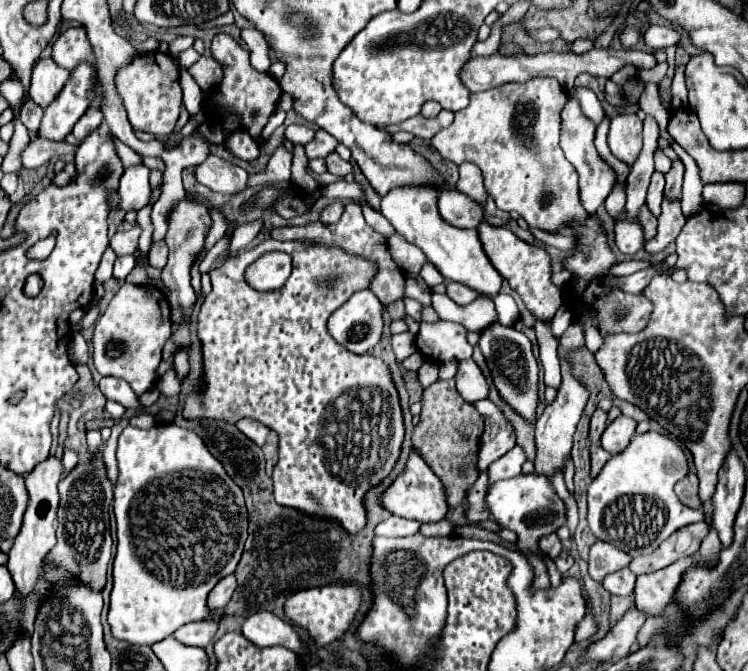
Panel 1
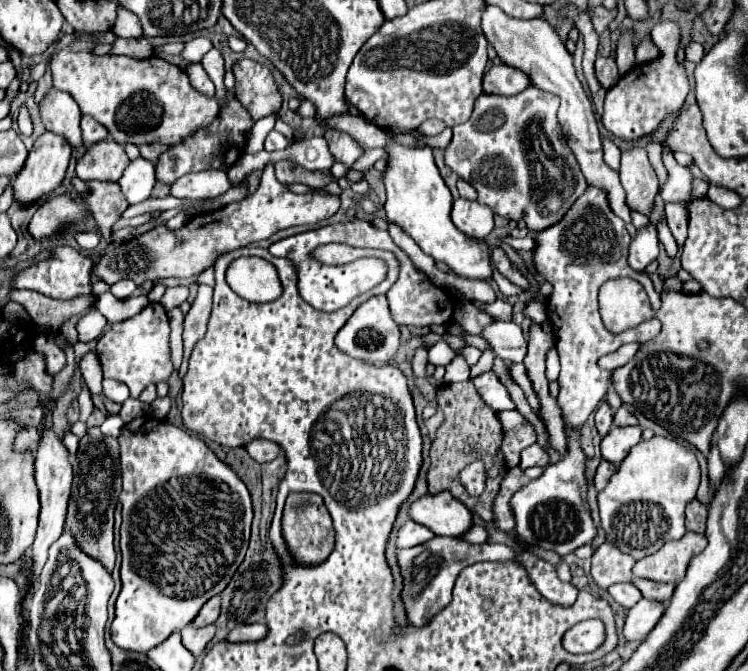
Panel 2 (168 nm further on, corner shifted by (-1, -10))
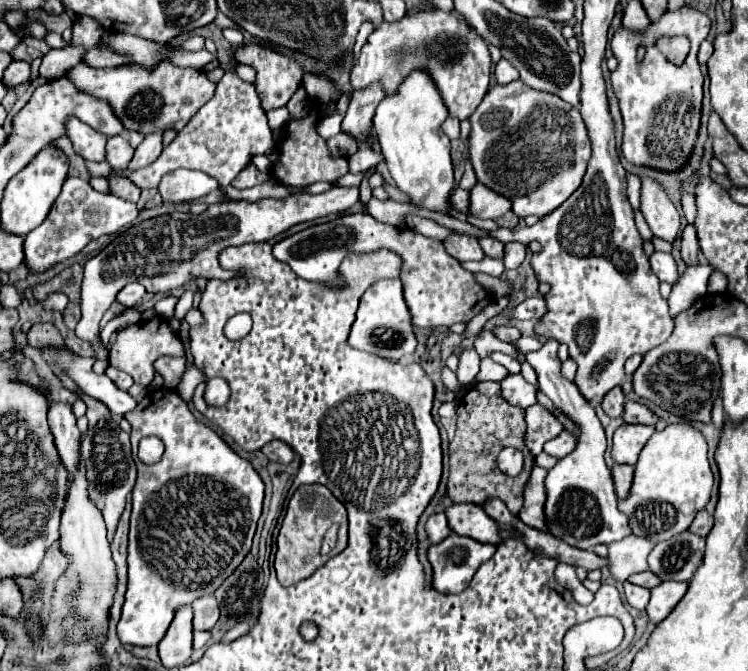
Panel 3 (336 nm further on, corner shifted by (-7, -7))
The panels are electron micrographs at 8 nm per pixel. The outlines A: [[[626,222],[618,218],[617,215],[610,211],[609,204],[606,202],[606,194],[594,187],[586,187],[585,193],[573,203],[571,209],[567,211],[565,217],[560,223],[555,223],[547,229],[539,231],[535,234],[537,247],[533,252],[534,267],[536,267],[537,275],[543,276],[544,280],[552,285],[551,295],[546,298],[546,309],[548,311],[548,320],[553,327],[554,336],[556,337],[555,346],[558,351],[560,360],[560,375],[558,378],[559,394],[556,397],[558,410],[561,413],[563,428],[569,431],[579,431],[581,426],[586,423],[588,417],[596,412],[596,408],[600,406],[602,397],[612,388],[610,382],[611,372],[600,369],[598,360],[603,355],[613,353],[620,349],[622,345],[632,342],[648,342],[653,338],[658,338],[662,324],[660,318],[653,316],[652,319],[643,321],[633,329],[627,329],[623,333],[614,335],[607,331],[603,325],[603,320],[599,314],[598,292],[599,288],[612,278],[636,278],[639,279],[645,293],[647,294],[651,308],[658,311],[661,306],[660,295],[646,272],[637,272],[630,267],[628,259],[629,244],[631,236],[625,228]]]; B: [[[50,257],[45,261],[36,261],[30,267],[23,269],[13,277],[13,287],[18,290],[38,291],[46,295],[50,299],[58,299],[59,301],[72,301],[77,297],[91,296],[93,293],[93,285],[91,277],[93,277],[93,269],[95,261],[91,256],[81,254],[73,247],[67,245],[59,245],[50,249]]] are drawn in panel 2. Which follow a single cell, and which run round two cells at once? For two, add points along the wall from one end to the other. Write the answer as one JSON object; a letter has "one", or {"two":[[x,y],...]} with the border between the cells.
{"A":"one","B":"one"}

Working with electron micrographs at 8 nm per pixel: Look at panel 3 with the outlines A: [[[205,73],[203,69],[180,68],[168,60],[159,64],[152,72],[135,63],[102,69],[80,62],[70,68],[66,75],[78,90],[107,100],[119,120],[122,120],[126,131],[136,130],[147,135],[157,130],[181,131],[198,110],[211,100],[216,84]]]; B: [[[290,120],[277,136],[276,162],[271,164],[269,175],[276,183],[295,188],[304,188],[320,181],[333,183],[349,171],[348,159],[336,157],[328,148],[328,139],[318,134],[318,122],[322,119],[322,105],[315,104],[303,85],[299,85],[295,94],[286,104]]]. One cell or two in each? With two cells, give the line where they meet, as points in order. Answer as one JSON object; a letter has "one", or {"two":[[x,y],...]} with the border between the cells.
{"A":"one","B":"one"}

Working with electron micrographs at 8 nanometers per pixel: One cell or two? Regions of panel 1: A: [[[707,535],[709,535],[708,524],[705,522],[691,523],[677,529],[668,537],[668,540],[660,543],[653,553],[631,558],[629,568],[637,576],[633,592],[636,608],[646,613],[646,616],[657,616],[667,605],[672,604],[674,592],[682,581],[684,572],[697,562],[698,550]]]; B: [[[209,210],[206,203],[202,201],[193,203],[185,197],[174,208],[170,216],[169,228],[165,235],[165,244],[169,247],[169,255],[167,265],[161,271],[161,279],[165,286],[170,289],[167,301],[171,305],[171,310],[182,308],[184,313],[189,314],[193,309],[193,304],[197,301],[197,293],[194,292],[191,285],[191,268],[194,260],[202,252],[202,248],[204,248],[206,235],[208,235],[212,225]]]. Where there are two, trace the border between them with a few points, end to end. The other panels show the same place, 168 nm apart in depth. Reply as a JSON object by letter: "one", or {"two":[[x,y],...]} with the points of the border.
{"A":{"two":[[695,557],[693,555],[685,556],[658,570],[637,576]]},"B":"one"}

